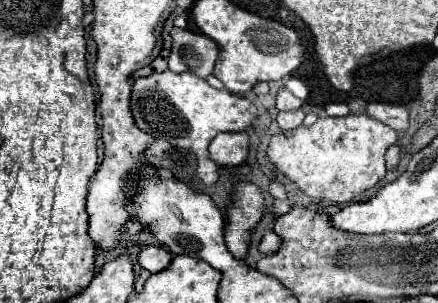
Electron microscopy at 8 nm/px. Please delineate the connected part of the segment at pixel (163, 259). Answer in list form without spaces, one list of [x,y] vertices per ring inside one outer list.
[[[144,247],[138,255],[138,263],[152,274],[164,271],[170,265],[170,261],[172,261],[172,253],[162,247]]]

